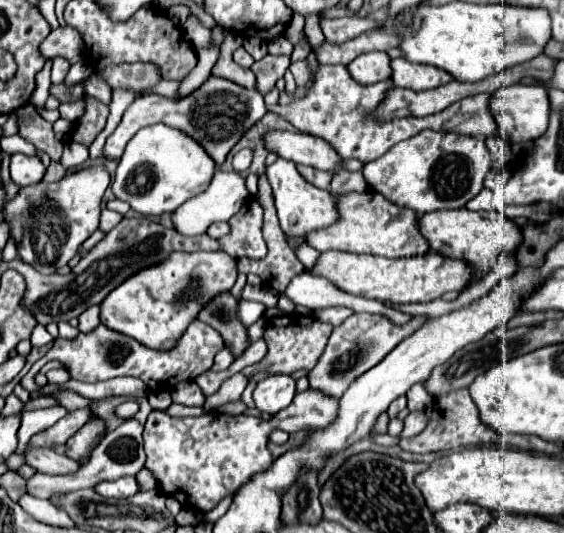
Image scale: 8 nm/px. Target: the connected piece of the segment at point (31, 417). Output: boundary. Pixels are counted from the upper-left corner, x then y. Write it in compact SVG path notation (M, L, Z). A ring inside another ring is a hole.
M56 405L56 407L50 407L50 409L34 409L34 411L24 411L20 415L22 419L22 427L20 427L20 433L18 433L18 439L20 439L20 445L18 445L18 453L24 451L26 443L30 441L32 435L40 433L40 431L46 431L48 427L52 427L56 421L60 421L62 417L66 417L66 409L62 405Z

